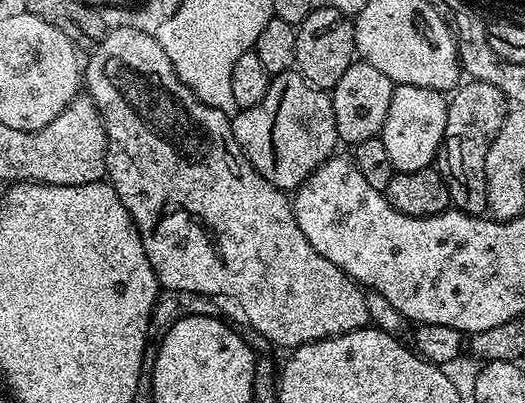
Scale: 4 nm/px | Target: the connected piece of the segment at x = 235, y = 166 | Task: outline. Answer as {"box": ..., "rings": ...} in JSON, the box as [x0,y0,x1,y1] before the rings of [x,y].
{"box":[85,25,371,348],"rings":[[[131,25],[129,27],[123,27],[120,30],[120,35],[115,35],[113,31],[110,33],[110,37],[102,38],[102,40],[96,41],[93,48],[95,51],[91,54],[91,59],[86,59],[85,62],[85,88],[89,93],[92,100],[95,101],[95,106],[99,109],[99,114],[103,118],[105,124],[105,132],[107,133],[107,168],[105,171],[106,177],[111,183],[111,187],[117,192],[117,196],[121,200],[121,204],[125,204],[125,208],[129,212],[129,216],[135,221],[135,227],[137,232],[141,236],[141,244],[145,248],[145,256],[149,260],[149,264],[153,268],[153,272],[157,276],[160,287],[164,290],[188,290],[189,292],[197,292],[198,294],[206,294],[208,296],[218,296],[220,299],[232,298],[237,305],[243,309],[243,314],[247,317],[247,322],[264,338],[267,342],[272,342],[275,346],[287,346],[286,348],[294,348],[297,346],[304,346],[310,342],[316,342],[322,338],[332,338],[338,334],[348,334],[354,330],[364,329],[371,322],[369,308],[366,306],[367,294],[361,289],[358,282],[353,281],[348,274],[341,272],[341,268],[337,268],[337,264],[329,264],[329,260],[325,260],[325,256],[321,256],[321,252],[317,252],[313,248],[313,244],[309,244],[309,240],[305,240],[305,232],[301,232],[301,228],[298,227],[298,222],[295,219],[294,208],[292,206],[292,199],[288,197],[284,191],[277,189],[273,184],[269,184],[269,180],[265,180],[265,176],[261,176],[253,168],[253,164],[249,164],[249,160],[241,152],[241,148],[237,144],[237,140],[233,136],[233,128],[231,127],[231,118],[225,112],[221,112],[217,108],[213,108],[209,104],[205,104],[200,98],[190,90],[181,79],[175,75],[175,69],[173,64],[169,60],[169,56],[165,56],[165,50],[161,48],[158,37],[154,33],[146,34],[143,30],[138,30],[138,25]]]}

